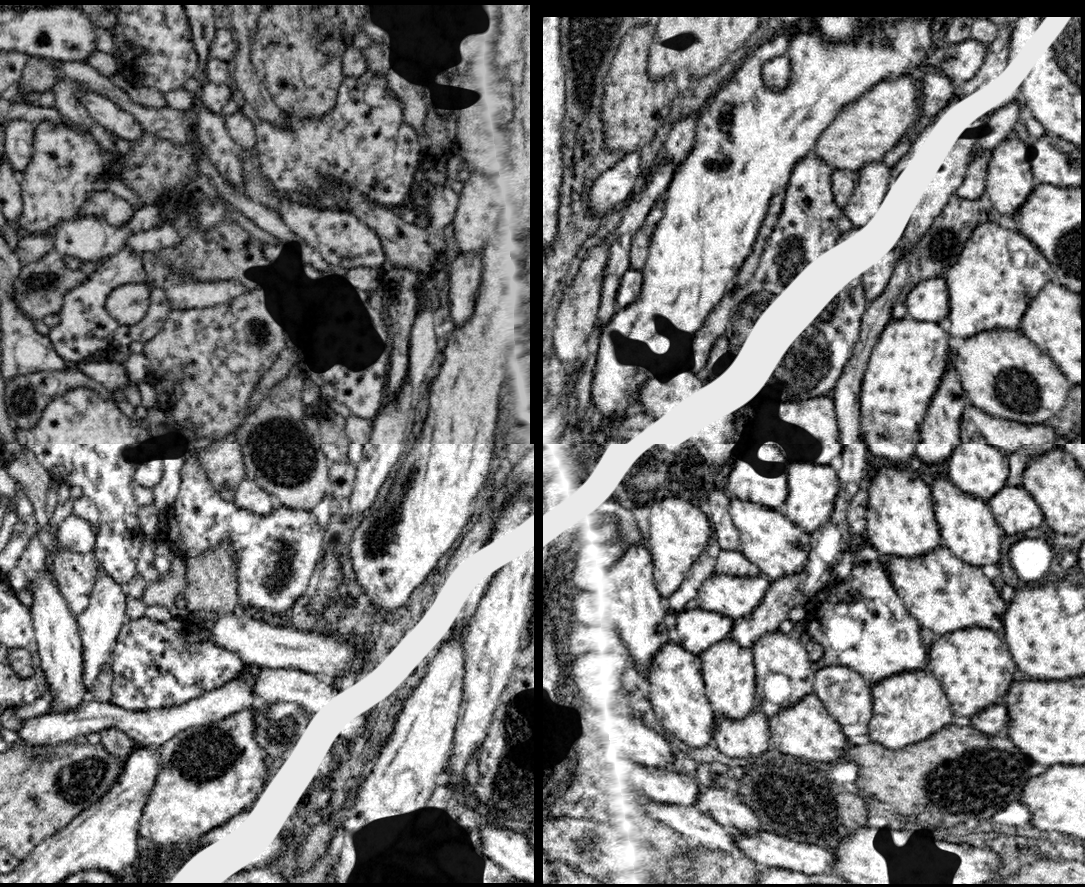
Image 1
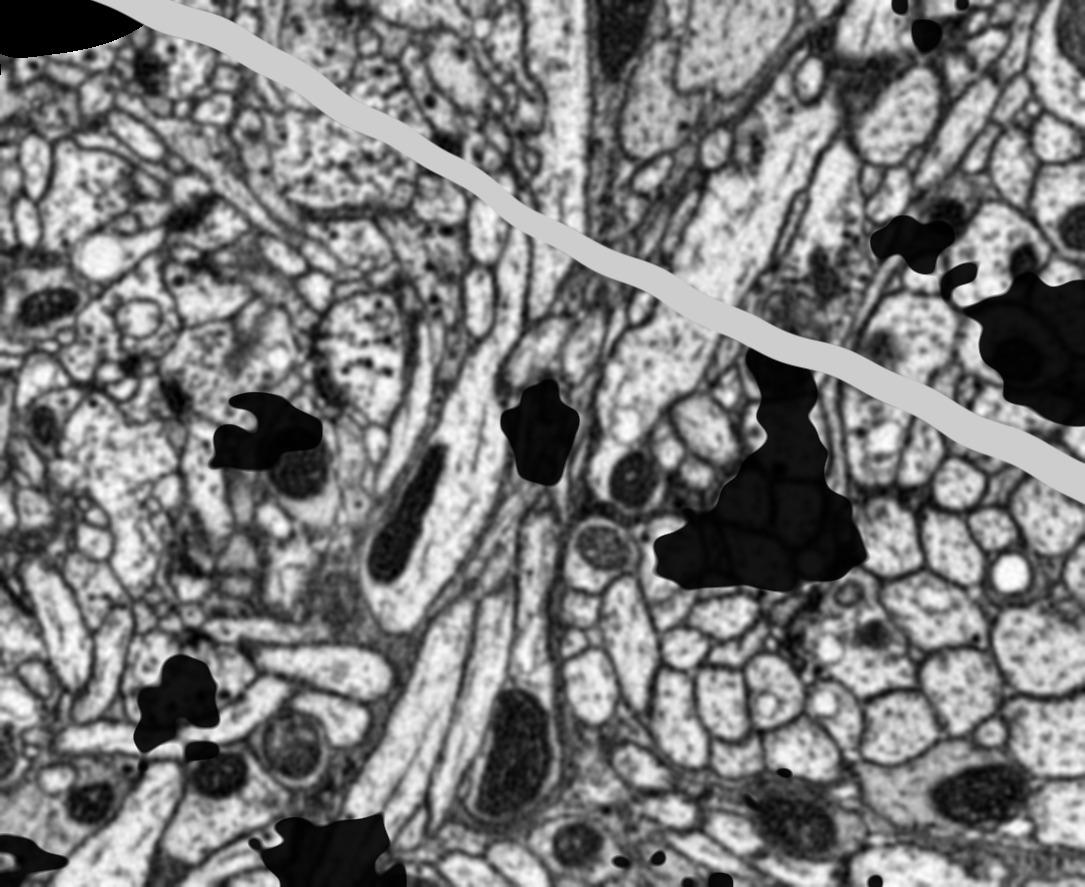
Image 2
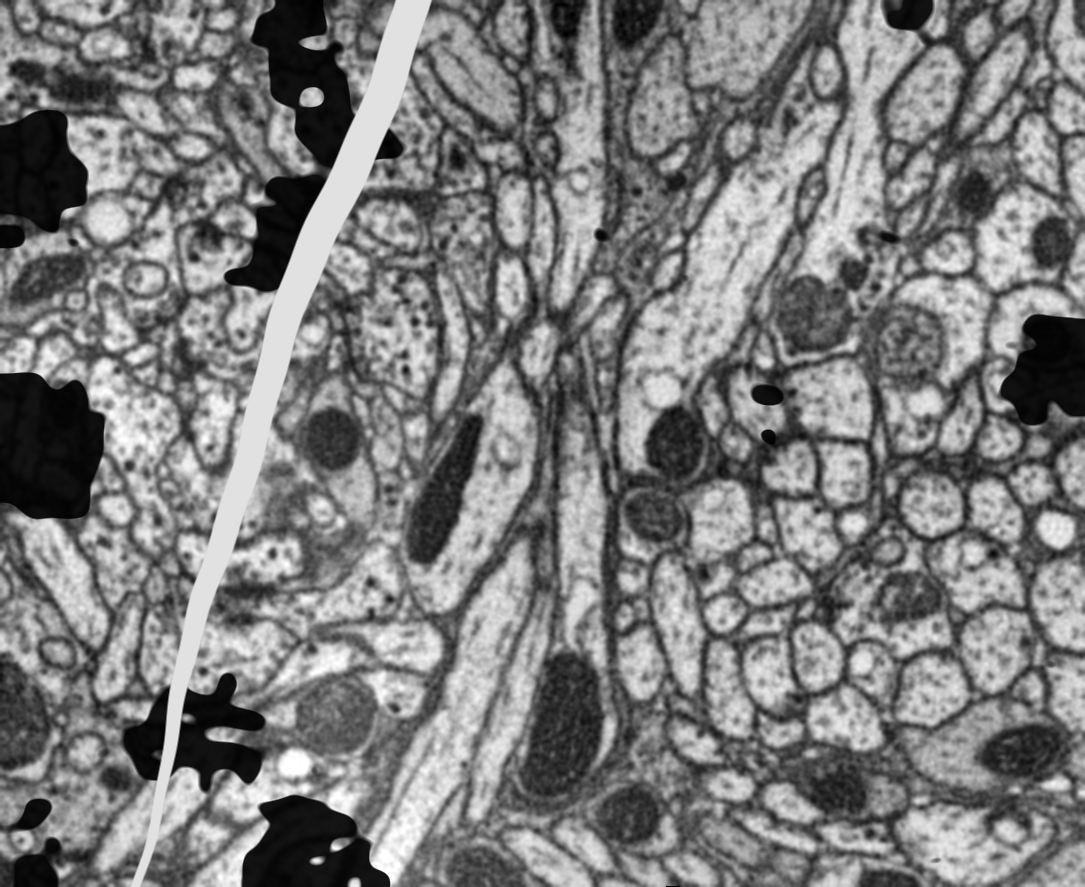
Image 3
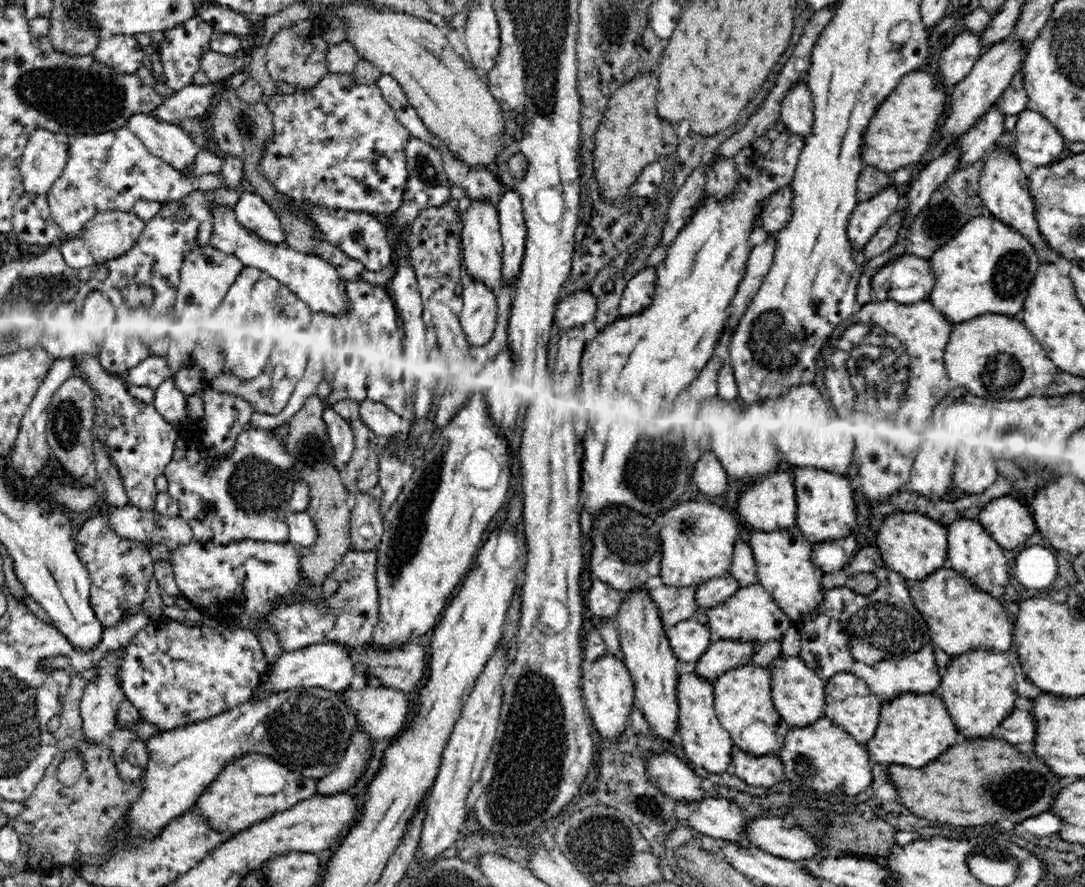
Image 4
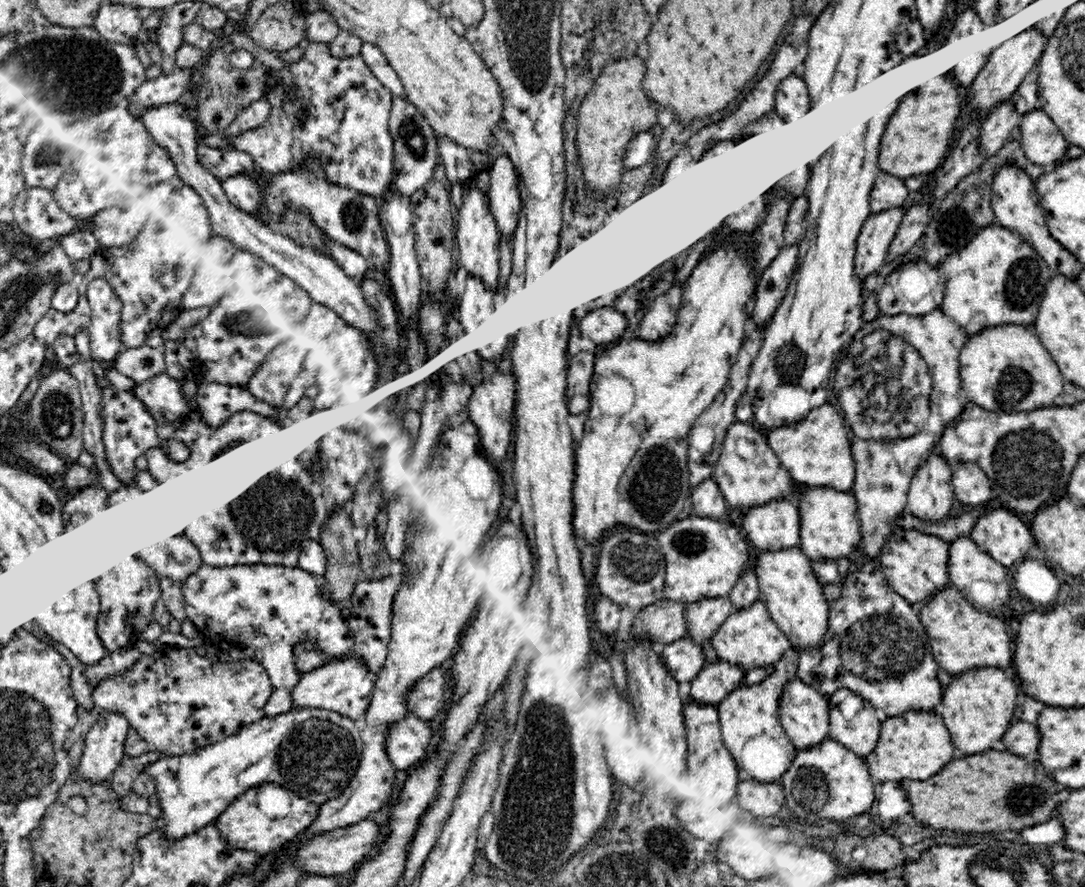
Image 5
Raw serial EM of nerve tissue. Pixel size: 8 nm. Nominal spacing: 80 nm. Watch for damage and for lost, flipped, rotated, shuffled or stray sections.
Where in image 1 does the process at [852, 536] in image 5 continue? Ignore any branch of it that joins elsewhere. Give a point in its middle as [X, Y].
[812, 488]

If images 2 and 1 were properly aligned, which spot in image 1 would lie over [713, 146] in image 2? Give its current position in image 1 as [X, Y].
[683, 143]

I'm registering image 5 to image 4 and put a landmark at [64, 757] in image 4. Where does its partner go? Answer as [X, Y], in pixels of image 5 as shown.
[74, 783]

